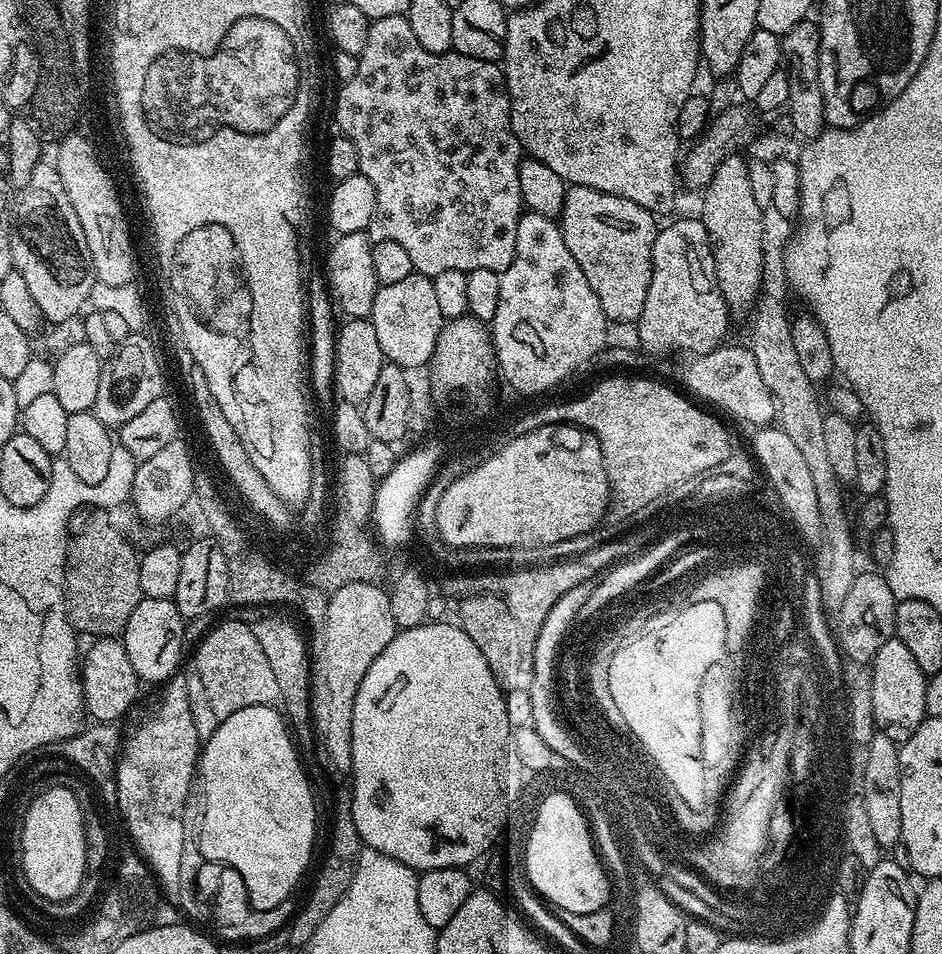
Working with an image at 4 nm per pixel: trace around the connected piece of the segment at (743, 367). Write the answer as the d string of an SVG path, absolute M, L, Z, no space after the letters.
M719 346L712 352L693 355L689 359L689 364L684 368L684 384L689 388L687 391L697 401L705 405L713 404L708 406L721 408L736 420L745 420L751 426L771 425L778 416L776 400L770 394L766 382L762 382L762 374L758 370L758 362L754 362L751 347L726 347Z

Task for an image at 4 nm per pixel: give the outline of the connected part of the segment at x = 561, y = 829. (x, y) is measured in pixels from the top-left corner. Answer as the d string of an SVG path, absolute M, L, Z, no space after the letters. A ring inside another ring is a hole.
M562 791L559 796L552 794L551 802L535 817L529 830L528 842L524 845L523 860L530 884L549 905L562 907L564 910L573 911L574 914L589 914L590 911L596 911L609 903L609 873L598 855L585 813L567 791Z

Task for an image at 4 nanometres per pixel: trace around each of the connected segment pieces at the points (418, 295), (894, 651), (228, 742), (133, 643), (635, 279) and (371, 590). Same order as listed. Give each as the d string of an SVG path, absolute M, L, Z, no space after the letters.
M415 270L399 282L377 287L370 319L385 361L405 370L425 367L431 361L438 334L446 323L442 310L438 310L432 277Z
M890 639L874 657L870 665L873 674L874 722L879 735L902 745L926 719L926 677L914 662L909 648L898 639Z
M246 706L246 710L238 710L230 714L230 718L219 721L215 725L212 737L205 739L202 744L202 751L198 761L199 779L204 779L204 817L200 820L200 836L198 843L200 852L205 860L216 860L219 864L229 864L238 874L242 874L242 882L246 882L248 901L252 903L253 909L257 912L270 910L278 906L278 902L289 899L293 895L296 883L304 876L308 863L312 860L312 847L316 844L316 800L312 797L312 784L300 765L300 756L292 745L293 733L290 731L290 724L282 715L280 708L270 706Z
M143 598L130 614L122 631L126 654L141 681L159 685L177 675L180 659L184 656L184 624L186 618L176 608L175 599Z
M571 185L558 217L566 250L574 254L574 262L582 266L590 290L598 294L609 321L630 325L642 314L650 289L651 250L658 231L657 217L642 206L614 194L594 190L590 186Z
M367 579L350 581L331 594L322 625L324 664L320 664L320 668L311 668L316 712L328 712L324 732L328 732L328 748L332 748L332 756L336 756L340 768L352 768L352 711L358 686L362 678L366 678L366 670L370 670L374 658L386 650L398 631L391 613L389 593L368 583Z

